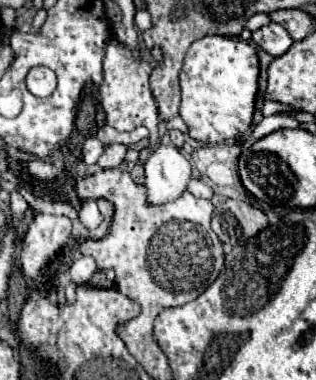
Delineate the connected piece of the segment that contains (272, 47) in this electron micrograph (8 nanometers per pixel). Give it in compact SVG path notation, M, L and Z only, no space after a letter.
M270 22L268 26L252 32L252 42L272 56L282 56L292 46L290 34L276 22Z

